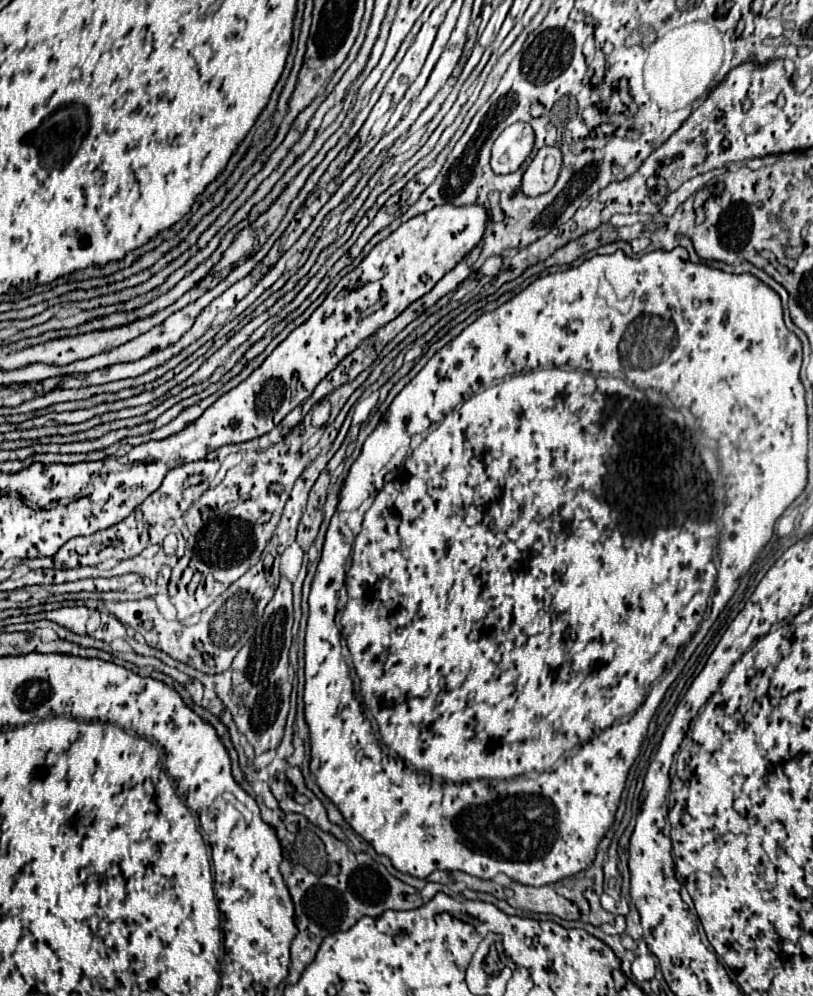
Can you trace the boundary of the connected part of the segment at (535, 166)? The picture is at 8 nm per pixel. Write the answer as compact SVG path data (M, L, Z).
M549 146L541 148L533 158L531 166L527 168L525 176L522 177L522 192L529 196L539 196L543 192L549 192L559 178L561 164L563 158L559 148L549 148Z

